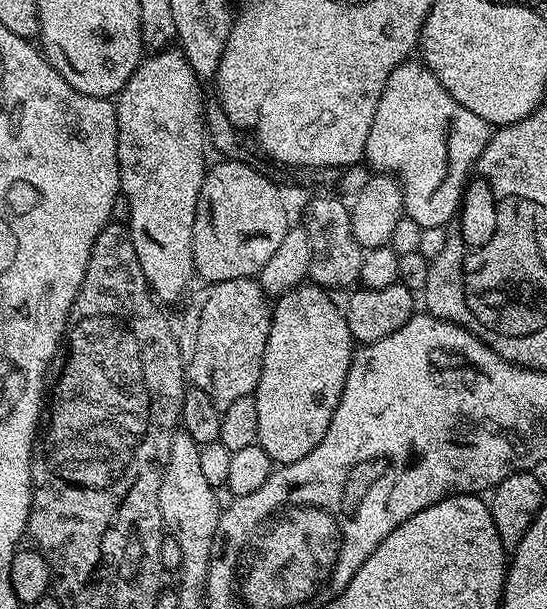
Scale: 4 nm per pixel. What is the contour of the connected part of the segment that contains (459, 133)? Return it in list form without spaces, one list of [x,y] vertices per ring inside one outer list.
[[[409,60],[390,72],[390,80],[386,80],[386,88],[382,88],[382,100],[378,100],[378,112],[374,112],[374,124],[370,124],[370,136],[366,136],[363,161],[369,162],[375,173],[397,178],[404,192],[406,217],[424,230],[435,226],[447,227],[457,217],[464,200],[464,187],[473,173],[476,158],[482,156],[493,133],[493,127],[482,120],[482,116],[474,116],[470,108],[462,108],[462,104],[442,88],[438,76],[434,76],[423,61]]]

